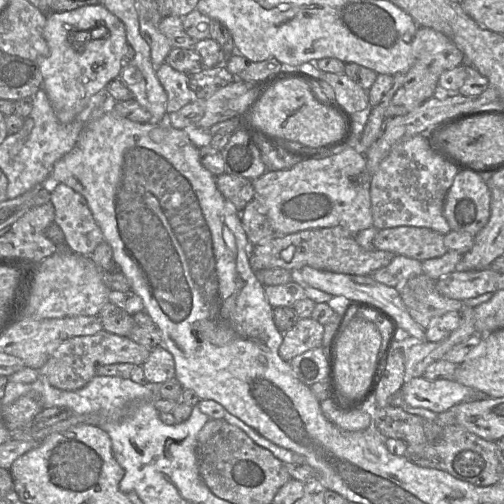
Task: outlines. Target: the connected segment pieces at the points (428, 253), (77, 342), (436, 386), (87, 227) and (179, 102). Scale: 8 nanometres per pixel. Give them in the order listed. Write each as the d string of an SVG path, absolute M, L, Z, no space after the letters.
M398 226L380 229L374 237L373 244L378 250L388 251L395 255L403 255L421 262L440 257L448 250L444 244L444 235L430 228L414 226Z
M102 329L93 335L75 336L64 340L39 369L39 373L53 387L74 391L91 381L98 366L116 363L132 363L142 366L151 350L134 342L128 336L116 335Z
M423 377L404 382L401 393L405 403L437 414L478 397L485 397L455 380L429 381Z
M58 183L50 193L50 201L55 210L54 221L65 235L66 246L73 253L90 256L104 238L86 199L68 185Z
M165 62L156 69L156 76L167 94L166 112L173 113L194 100L188 86L188 75Z

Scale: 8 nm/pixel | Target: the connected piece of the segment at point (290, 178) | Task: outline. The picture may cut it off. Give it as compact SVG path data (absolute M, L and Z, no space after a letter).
M346 146L328 157L298 161L289 169L266 171L252 181L255 197L262 206L262 212L267 216L275 234L287 235L303 230L341 227L352 234L373 226L371 210L372 174L367 170L367 160L364 152L358 146Z

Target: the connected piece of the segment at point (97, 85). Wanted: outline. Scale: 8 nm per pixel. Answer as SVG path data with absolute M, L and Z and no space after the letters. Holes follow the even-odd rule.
M99 3L72 11L47 13L43 37L48 44L49 55L36 60L43 77L42 88L58 120L69 124L85 109L93 95L106 89L110 81L118 79L127 45L125 27ZM82 31L88 32L88 40L75 47L72 37Z

